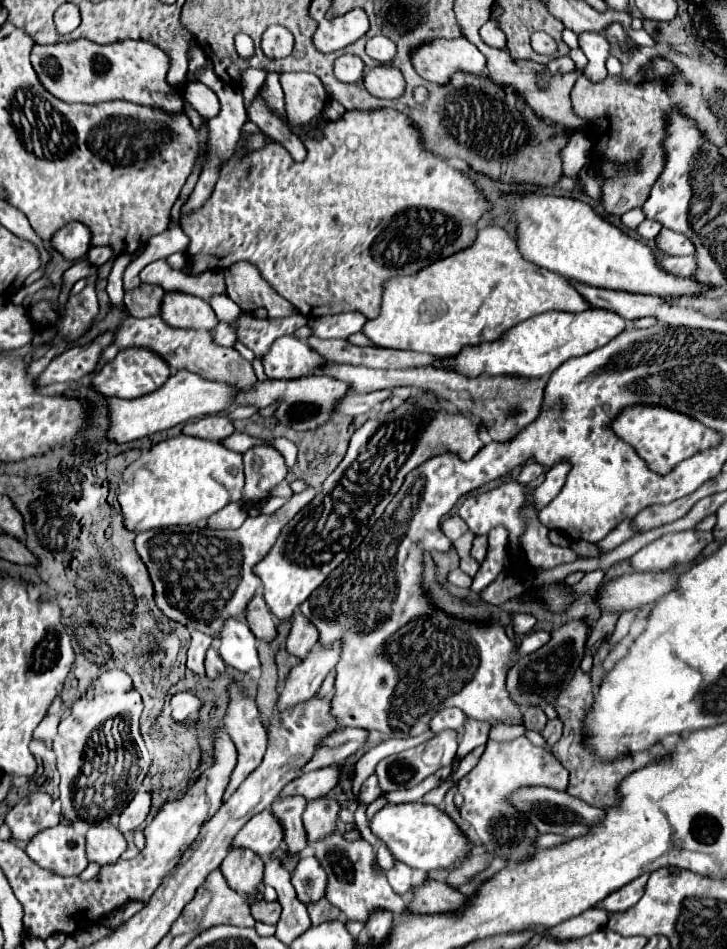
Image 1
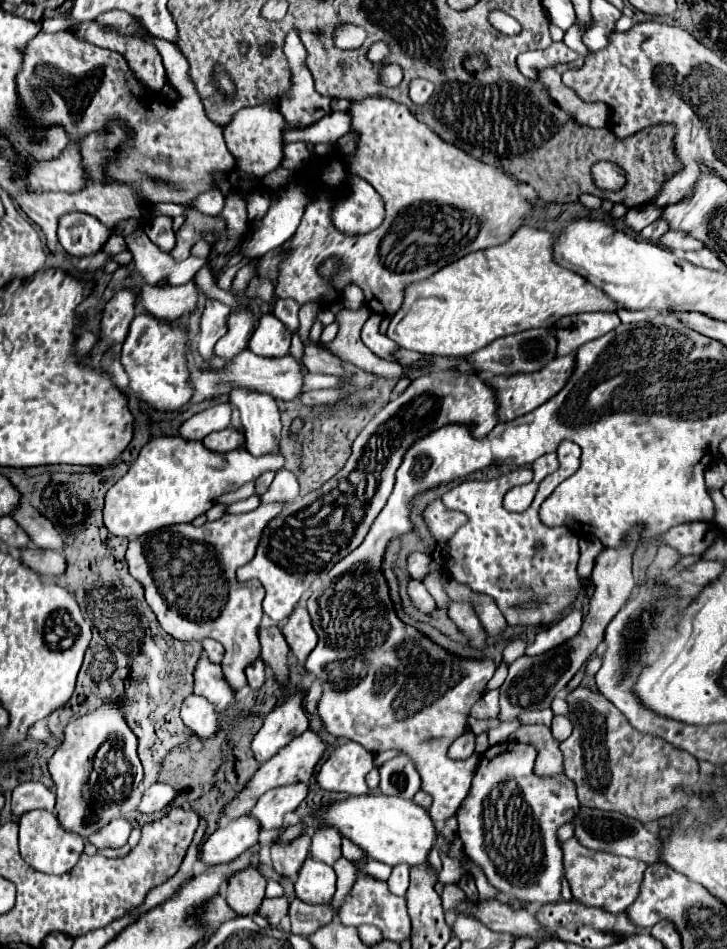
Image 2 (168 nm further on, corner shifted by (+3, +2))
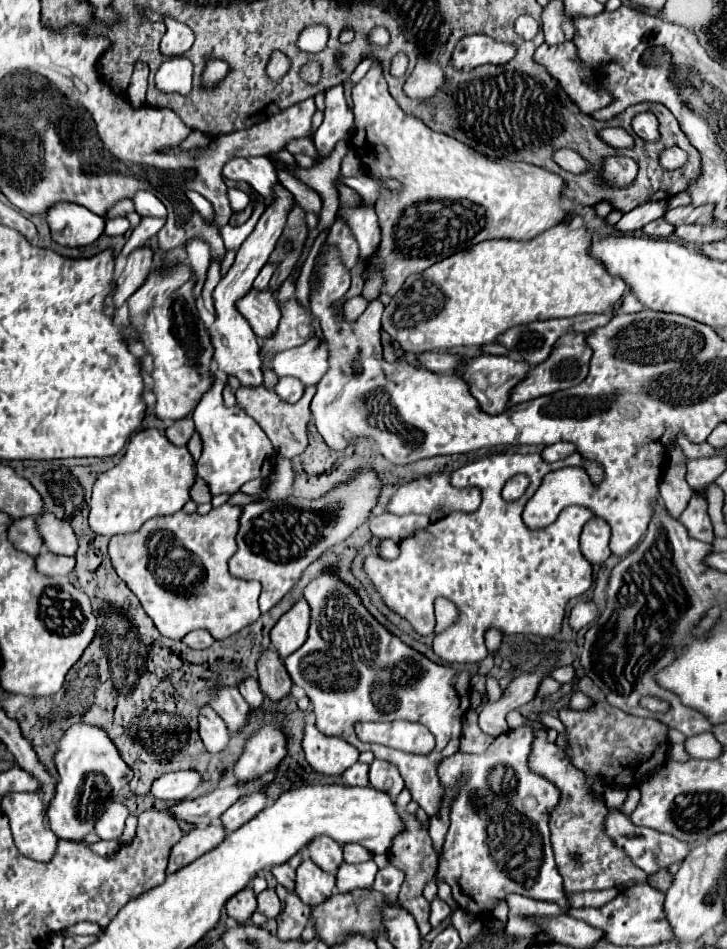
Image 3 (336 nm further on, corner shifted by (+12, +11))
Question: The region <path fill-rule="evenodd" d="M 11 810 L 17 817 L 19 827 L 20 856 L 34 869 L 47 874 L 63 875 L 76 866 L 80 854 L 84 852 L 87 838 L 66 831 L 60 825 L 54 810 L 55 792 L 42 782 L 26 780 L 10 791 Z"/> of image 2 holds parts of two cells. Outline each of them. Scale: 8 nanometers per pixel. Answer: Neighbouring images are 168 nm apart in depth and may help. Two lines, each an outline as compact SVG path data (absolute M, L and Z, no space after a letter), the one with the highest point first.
M26 780L10 791L11 810L15 817L36 809L53 812L55 792L42 782Z
M36 809L28 811L17 818L19 827L19 852L20 856L34 869L47 874L63 875L76 866L80 854L84 852L84 842L87 838L66 831L60 825L55 812Z

